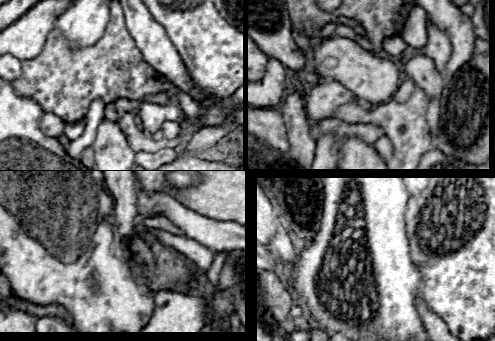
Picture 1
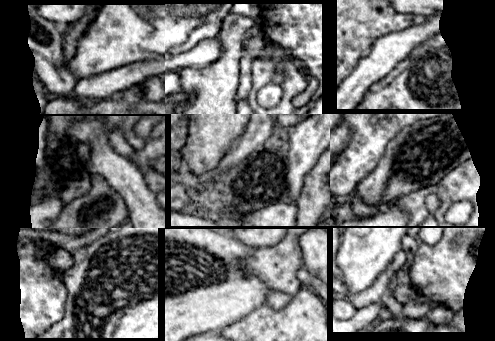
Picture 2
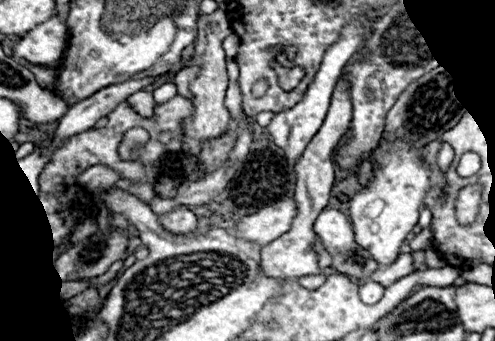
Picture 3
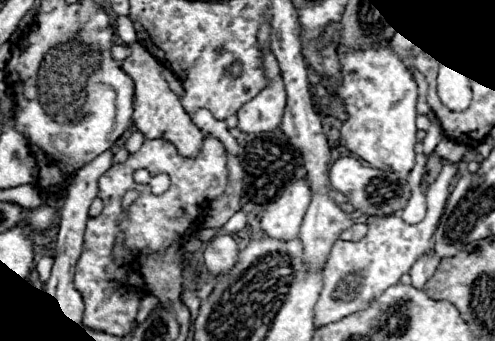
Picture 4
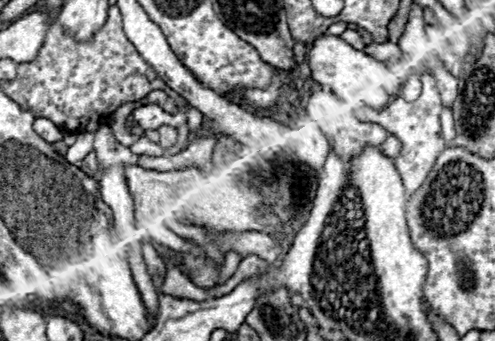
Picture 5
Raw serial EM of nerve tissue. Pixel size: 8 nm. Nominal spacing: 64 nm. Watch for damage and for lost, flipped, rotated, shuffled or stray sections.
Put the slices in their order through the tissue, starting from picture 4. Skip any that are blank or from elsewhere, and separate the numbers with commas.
4, 3, 2, 5, 1

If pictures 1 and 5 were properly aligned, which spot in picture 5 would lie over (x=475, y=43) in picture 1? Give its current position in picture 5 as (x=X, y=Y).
(x=487, y=41)

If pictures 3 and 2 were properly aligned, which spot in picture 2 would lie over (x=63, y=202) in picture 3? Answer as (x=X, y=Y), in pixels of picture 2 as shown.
(x=64, y=162)

